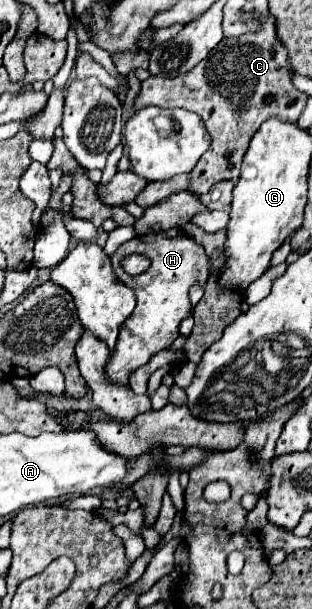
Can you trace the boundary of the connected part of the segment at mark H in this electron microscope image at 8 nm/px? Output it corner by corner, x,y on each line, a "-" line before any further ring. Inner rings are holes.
168,229
168,231
158,231
142,237
134,237
126,243
122,243
114,253
112,253
112,267
114,275
128,287
134,289
138,305
128,317
122,327
120,335
116,341
116,349
112,351
108,363
106,363
106,379
108,383
118,383
118,385
128,385
128,377
134,369
146,365
158,351
168,349
172,341
178,337
178,325
182,319
190,315
190,299
188,299
188,289
192,285
206,285
206,279
210,275
210,259
204,253
204,247
192,241
182,229
-
132,253
142,253
146,255
152,265
146,273
130,277
124,273
120,261
126,255

